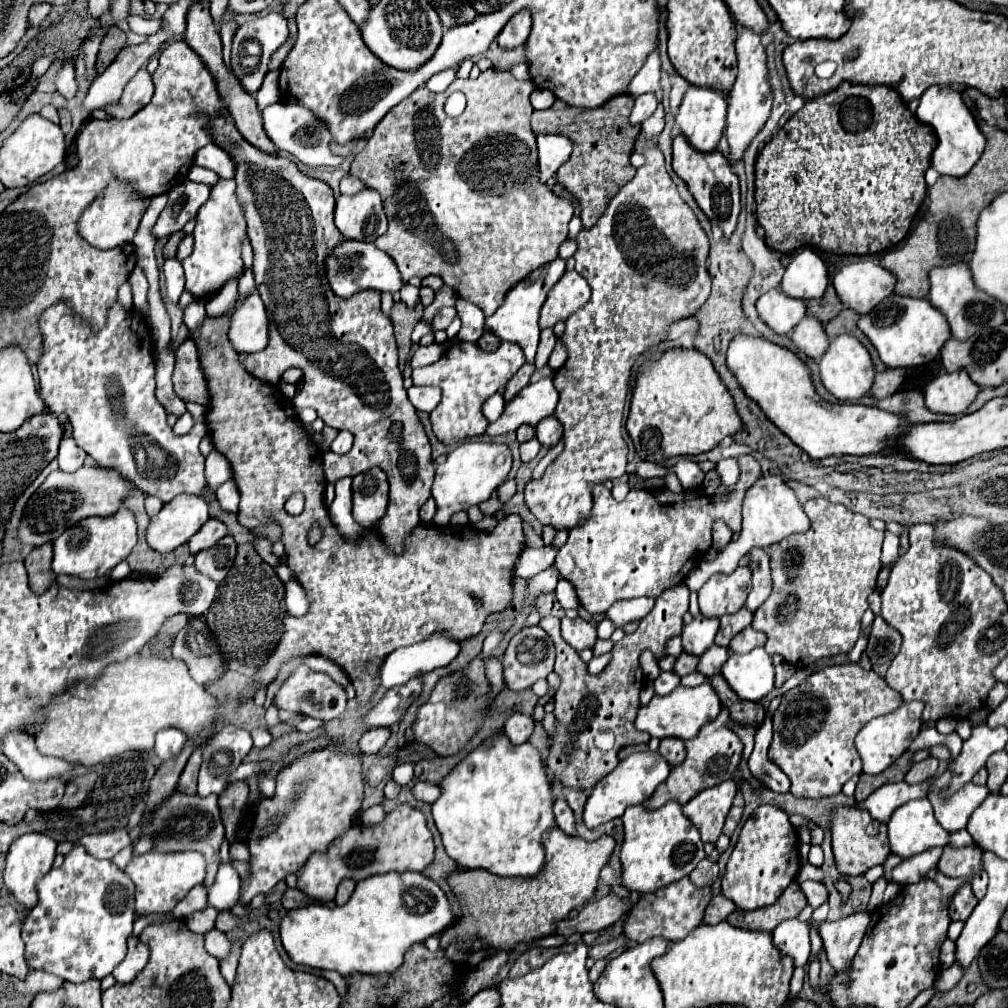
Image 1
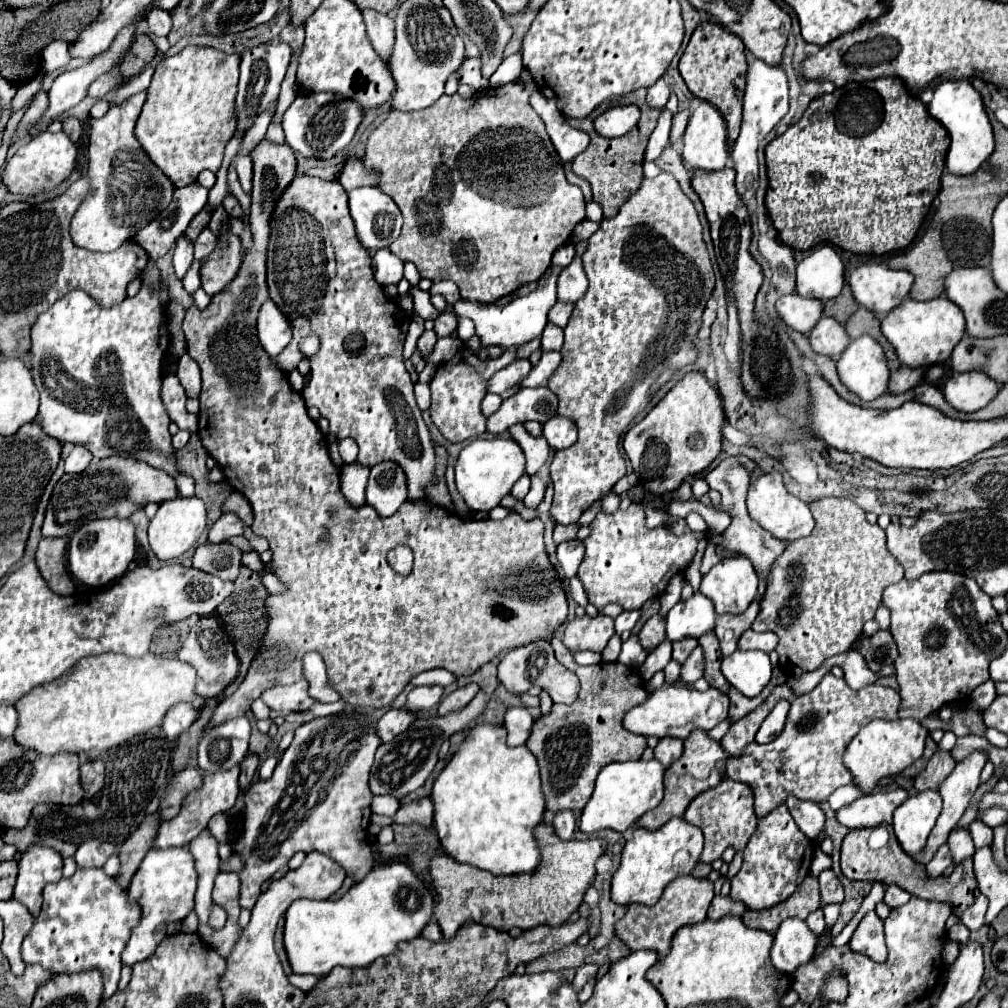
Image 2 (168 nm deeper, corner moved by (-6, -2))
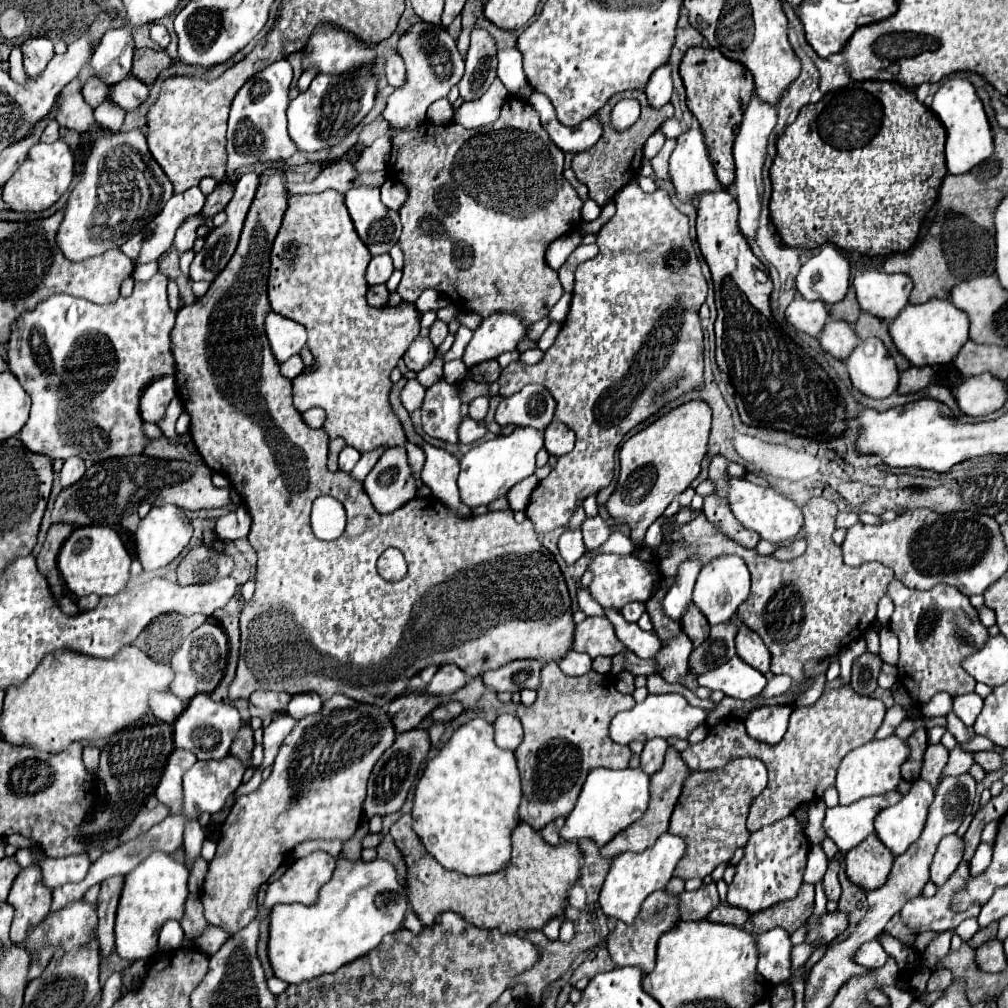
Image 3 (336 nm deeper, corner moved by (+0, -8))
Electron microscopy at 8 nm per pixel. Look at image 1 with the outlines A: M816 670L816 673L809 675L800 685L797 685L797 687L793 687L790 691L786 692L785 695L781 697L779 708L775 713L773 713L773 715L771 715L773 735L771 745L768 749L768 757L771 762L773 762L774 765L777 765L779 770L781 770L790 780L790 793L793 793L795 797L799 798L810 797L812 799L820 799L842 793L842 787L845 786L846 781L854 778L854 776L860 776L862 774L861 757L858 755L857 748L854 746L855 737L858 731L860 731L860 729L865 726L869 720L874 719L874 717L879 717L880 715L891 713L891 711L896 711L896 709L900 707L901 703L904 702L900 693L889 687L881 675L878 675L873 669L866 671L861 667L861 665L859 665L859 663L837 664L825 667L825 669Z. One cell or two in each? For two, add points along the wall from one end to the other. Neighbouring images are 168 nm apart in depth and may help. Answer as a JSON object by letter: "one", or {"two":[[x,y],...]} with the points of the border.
{"A":"one"}

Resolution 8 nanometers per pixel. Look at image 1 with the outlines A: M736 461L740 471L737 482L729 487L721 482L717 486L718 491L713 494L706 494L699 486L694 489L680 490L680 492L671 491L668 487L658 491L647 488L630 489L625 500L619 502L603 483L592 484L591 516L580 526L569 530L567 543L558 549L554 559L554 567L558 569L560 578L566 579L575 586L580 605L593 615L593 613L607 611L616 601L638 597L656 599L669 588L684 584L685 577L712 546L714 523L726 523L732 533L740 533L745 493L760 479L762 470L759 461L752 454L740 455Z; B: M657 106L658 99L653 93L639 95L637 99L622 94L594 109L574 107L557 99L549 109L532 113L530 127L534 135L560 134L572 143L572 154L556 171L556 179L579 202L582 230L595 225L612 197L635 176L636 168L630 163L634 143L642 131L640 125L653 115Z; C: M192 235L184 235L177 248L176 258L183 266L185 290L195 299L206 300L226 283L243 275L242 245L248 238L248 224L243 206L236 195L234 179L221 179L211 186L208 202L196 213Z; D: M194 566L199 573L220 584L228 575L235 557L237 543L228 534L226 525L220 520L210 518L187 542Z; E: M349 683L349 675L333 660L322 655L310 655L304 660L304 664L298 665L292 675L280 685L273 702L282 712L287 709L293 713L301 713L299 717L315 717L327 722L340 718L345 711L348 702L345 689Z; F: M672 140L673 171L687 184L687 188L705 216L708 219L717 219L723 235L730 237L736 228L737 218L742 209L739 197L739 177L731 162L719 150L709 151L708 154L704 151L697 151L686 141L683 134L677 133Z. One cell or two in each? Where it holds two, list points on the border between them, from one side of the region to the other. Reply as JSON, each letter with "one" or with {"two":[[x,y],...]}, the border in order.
{"A":"one","B":{"two":[[634,99],[627,120],[631,125],[639,126]]},"C":{"two":[[192,235],[192,251],[179,261]]},"D":{"two":[[228,534],[225,534],[212,546],[200,550],[193,555]]},"E":{"two":[[304,664],[311,669],[324,672],[334,681],[345,687]]},"F":"one"}

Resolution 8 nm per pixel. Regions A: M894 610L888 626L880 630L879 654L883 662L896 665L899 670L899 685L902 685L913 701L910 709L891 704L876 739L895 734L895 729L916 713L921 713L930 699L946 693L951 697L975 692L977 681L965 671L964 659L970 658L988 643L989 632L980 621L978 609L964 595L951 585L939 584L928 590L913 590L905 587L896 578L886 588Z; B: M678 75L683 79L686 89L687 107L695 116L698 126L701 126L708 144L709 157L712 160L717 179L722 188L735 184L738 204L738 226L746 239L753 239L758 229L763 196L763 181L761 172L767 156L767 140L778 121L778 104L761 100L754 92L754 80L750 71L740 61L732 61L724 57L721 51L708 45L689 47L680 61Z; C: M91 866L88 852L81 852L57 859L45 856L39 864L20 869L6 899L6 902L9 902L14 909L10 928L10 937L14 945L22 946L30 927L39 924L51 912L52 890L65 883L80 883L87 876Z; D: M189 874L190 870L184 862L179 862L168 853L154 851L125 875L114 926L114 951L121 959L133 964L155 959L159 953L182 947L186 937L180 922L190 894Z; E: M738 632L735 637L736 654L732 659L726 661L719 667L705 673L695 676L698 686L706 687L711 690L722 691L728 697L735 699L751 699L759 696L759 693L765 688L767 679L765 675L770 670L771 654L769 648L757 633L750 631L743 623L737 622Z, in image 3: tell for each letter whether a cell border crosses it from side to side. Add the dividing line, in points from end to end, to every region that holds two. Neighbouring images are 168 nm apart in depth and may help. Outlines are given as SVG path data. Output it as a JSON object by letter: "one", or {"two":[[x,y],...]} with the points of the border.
{"A":{"two":[[888,625],[888,628],[896,636],[899,644],[896,664]]},"B":{"two":[[753,91],[741,115],[731,147],[734,182]]},"C":{"two":[[39,864],[42,881],[51,890]]},"D":{"two":[[179,922],[170,920],[160,929],[157,940],[160,952]]},"E":{"two":[[736,653],[740,658],[764,673]]}}

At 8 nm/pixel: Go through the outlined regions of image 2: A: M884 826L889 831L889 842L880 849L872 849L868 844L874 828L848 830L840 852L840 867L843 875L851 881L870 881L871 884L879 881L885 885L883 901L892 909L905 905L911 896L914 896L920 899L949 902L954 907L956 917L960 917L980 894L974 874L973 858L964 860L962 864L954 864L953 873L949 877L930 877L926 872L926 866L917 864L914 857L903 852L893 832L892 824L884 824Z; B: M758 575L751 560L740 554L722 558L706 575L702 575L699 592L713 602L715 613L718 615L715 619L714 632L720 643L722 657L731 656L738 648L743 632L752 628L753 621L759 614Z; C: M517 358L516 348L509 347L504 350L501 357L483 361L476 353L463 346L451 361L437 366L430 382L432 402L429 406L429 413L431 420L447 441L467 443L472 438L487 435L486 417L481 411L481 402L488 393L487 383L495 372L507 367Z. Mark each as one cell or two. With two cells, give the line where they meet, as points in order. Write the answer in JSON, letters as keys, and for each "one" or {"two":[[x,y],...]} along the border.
{"A":{"two":[[886,886],[888,884],[896,884],[911,895]]},"B":{"two":[[756,599],[739,614],[726,613],[718,616]]},"C":"one"}

